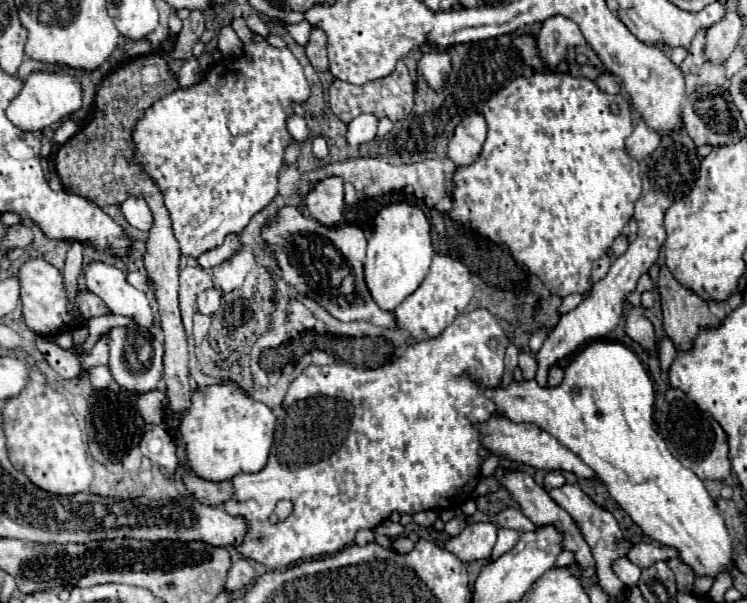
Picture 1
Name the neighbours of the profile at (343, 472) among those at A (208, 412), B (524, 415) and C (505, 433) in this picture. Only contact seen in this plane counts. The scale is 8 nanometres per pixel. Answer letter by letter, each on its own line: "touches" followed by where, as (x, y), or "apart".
A: touches (268, 454)
B: touches (489, 397)
C: touches (478, 428)

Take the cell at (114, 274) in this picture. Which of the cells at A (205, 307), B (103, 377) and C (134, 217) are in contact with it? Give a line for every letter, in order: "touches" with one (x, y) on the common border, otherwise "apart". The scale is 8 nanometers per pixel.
A: apart
B: apart
C: apart

